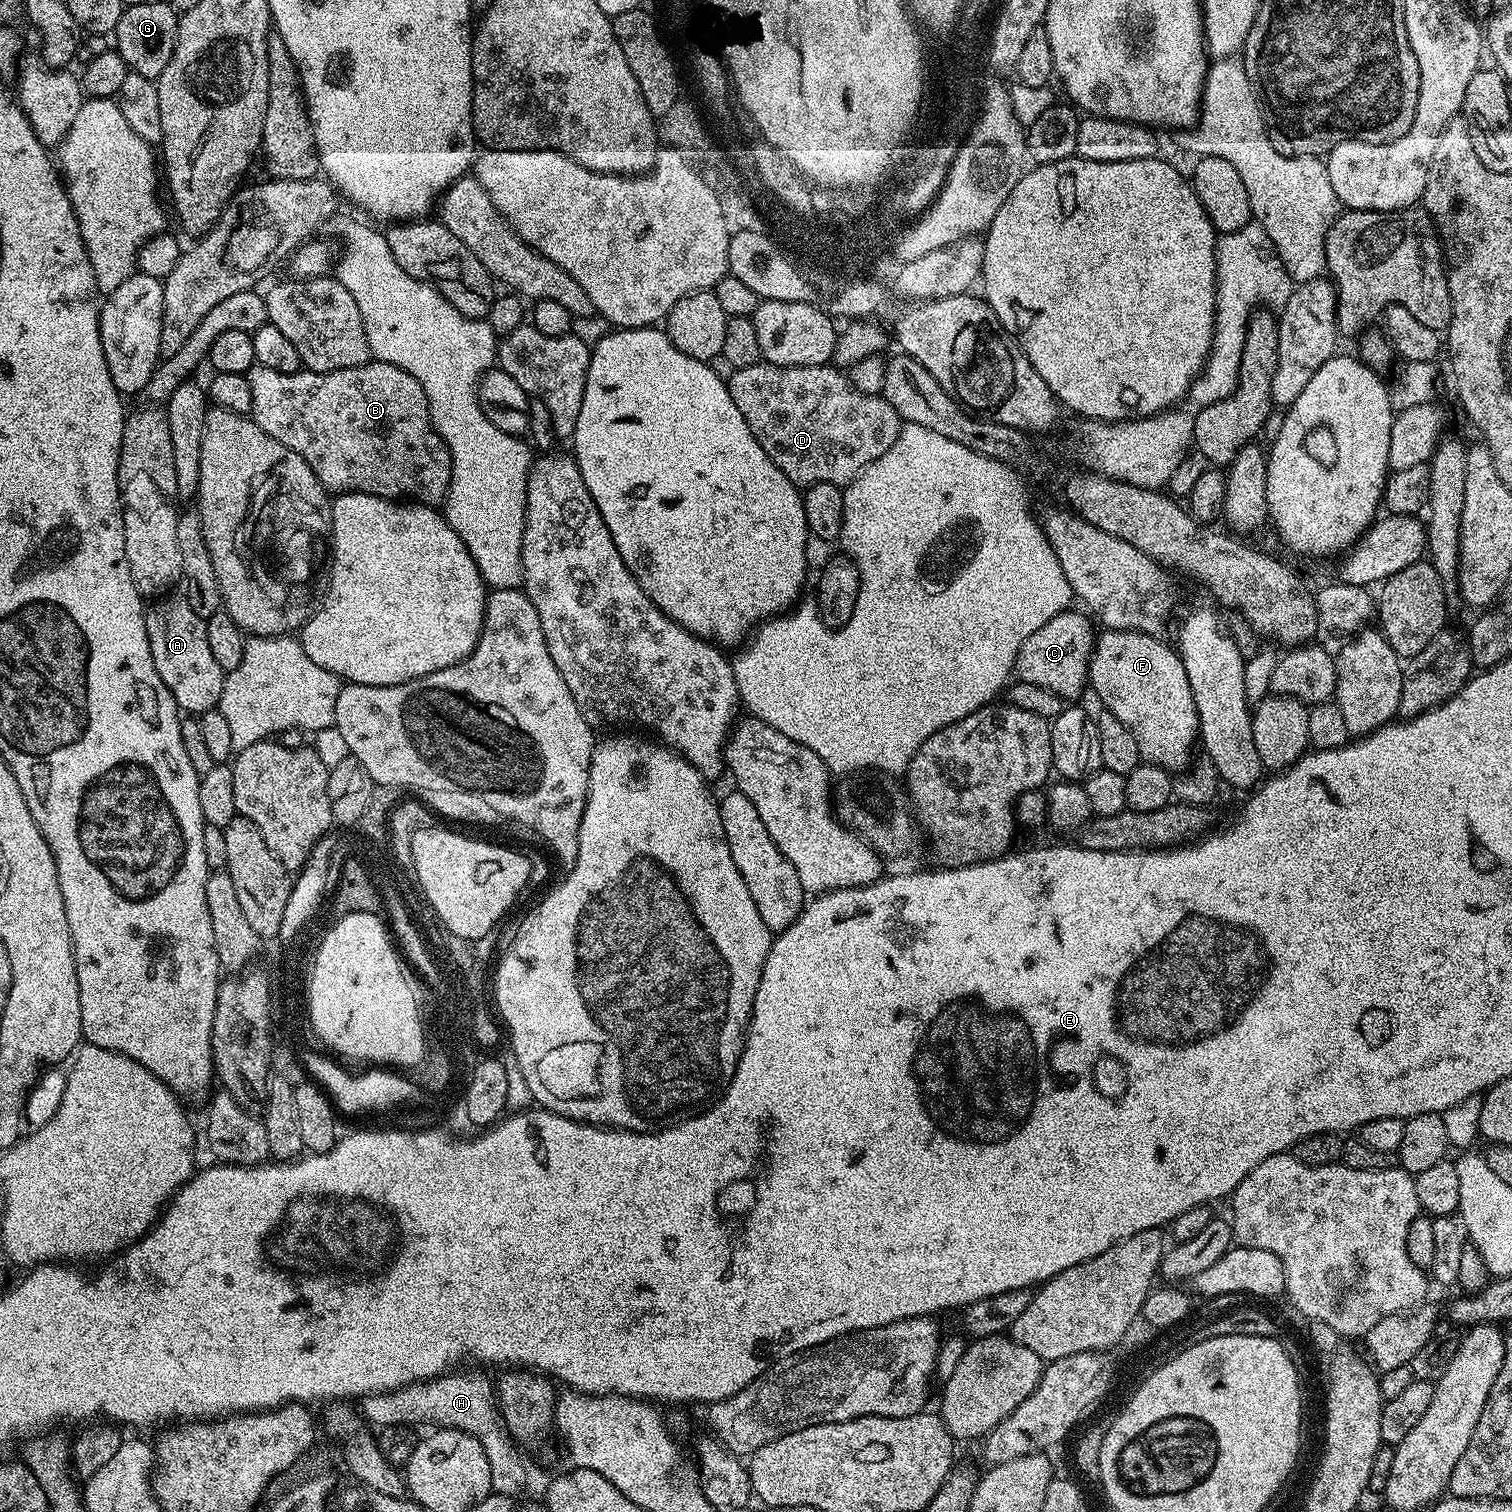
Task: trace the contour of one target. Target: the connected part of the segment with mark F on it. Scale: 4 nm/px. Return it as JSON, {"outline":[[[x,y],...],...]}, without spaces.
{"outline":[[[1101,631],[1096,638],[1092,659],[1088,662],[1088,684],[1091,691],[1092,688],[1096,691],[1097,698],[1104,700],[1106,711],[1114,714],[1114,718],[1122,721],[1130,734],[1134,734],[1143,763],[1157,764],[1169,770],[1184,770],[1193,763],[1192,747],[1198,744],[1198,710],[1194,706],[1190,678],[1186,678],[1186,666],[1180,660],[1179,651],[1162,641],[1160,636],[1147,636],[1145,632]]]}

